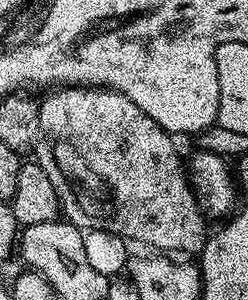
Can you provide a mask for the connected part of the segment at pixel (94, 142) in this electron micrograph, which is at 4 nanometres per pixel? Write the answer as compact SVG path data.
M56 88L42 98L42 113L40 115L40 134L43 137L48 137L48 142L52 146L68 146L72 142L72 146L76 150L80 150L81 158L77 160L76 166L72 166L68 170L68 174L72 178L76 178L80 174L80 203L73 208L72 211L67 211L67 221L71 222L73 226L77 228L92 228L92 220L86 218L86 212L94 214L94 228L98 228L98 216L104 214L104 218L100 220L101 231L108 231L108 222L126 222L128 228L136 230L138 236L144 236L145 247L150 248L153 246L153 251L156 252L175 252L180 256L192 256L197 252L203 250L204 243L206 241L206 233L204 234L204 222L206 222L206 215L201 210L199 204L196 202L196 198L192 192L192 186L188 180L186 173L185 163L180 162L180 154L176 151L173 135L169 134L168 131L163 130L161 126L154 121L150 116L146 116L146 112L142 112L142 108L138 108L138 104L134 104L124 94L117 94L115 90L105 90L103 88Z

